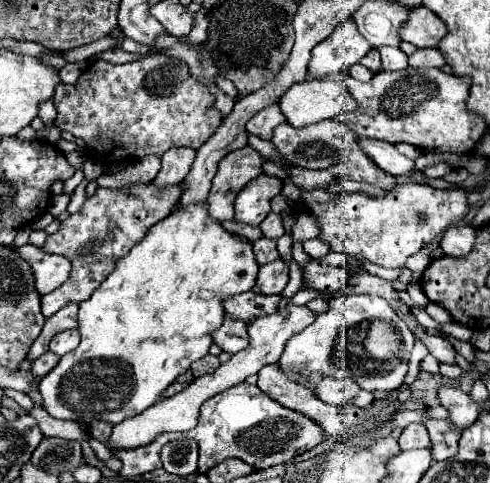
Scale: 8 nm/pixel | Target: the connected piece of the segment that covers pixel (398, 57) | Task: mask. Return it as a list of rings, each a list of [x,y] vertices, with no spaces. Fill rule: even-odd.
[[[381,46],[381,70],[403,70],[407,68],[407,56],[399,48]]]

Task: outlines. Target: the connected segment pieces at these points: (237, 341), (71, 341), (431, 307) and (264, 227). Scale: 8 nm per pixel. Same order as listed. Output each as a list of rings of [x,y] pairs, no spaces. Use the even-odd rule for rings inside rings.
[[[223,318],[223,324],[215,330],[213,342],[225,352],[235,354],[243,350],[249,344],[249,334],[247,334],[247,324],[239,322],[235,318]]]
[[[63,330],[63,332],[59,332],[59,334],[55,334],[51,338],[49,350],[55,352],[55,354],[59,354],[59,356],[63,356],[63,354],[75,350],[77,344],[79,344],[79,340],[81,338],[79,338],[79,332],[77,330]]]
[[[429,302],[429,304],[425,306],[425,312],[427,312],[427,314],[429,314],[433,320],[437,320],[439,324],[447,324],[447,322],[451,322],[449,312],[447,312],[443,306],[435,304],[435,302]]]
[[[271,212],[267,218],[260,224],[260,228],[264,237],[277,240],[279,237],[285,234],[285,229],[282,225],[282,219],[280,214]]]

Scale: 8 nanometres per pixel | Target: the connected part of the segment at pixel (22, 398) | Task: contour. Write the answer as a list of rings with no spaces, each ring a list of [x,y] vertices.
[[[5,388],[4,395],[13,398],[24,410],[29,411],[33,407],[33,402],[27,394]]]

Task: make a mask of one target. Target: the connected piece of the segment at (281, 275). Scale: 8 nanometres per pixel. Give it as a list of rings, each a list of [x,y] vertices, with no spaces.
[[[277,258],[265,266],[259,268],[259,276],[257,276],[257,284],[255,284],[255,292],[257,294],[281,294],[283,288],[287,286],[289,280],[289,270],[287,264],[283,262],[283,258]]]

